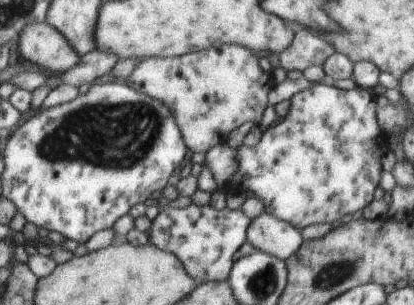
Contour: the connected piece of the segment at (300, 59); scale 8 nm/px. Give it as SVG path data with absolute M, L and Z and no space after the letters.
M296 25L293 42L279 53L280 65L286 72L304 71L310 66L323 66L324 62L335 53L333 44L315 36L311 29Z

